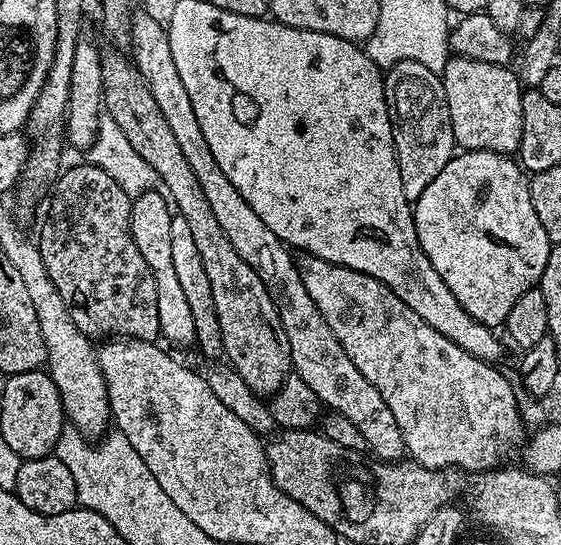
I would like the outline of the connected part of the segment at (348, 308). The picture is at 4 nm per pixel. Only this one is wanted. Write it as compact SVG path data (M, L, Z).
M302 256L297 259L296 263L304 282L304 288L308 288L308 296L312 296L320 316L324 316L324 320L328 320L328 328L332 328L336 340L340 340L340 348L344 348L344 352L348 352L348 360L352 360L352 364L356 364L356 368L360 368L364 380L368 380L368 384L372 384L372 388L376 388L376 392L380 392L380 396L384 396L384 404L388 404L392 416L396 416L396 424L400 424L400 432L404 436L406 454L413 461L424 468L441 470L444 466L442 454L450 453L454 457L453 465L463 472L469 471L468 469L474 470L473 472L486 472L501 463L498 461L521 440L524 423L517 412L516 396L513 395L510 379L505 373L502 375L498 371L497 365L472 356L467 350L460 348L452 340L448 340L448 336L440 336L440 332L436 332L436 328L432 328L432 324L424 324L424 320L420 320L420 316L416 316L416 312L412 312L412 308L408 308L408 304L404 304L404 300L400 300L400 296L396 296L396 292L392 292L392 288L388 288L380 280L376 280L364 272L356 272L352 268L325 262L323 258Z

